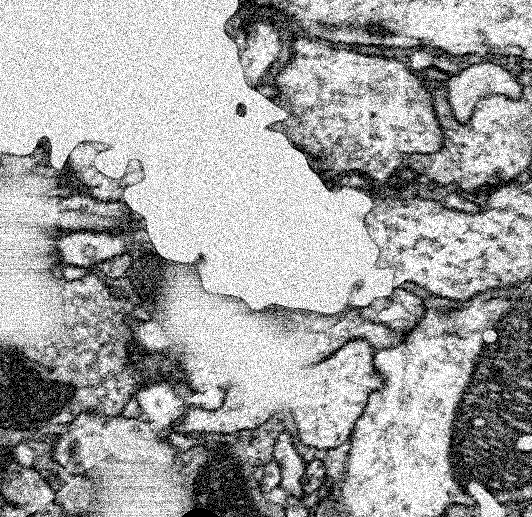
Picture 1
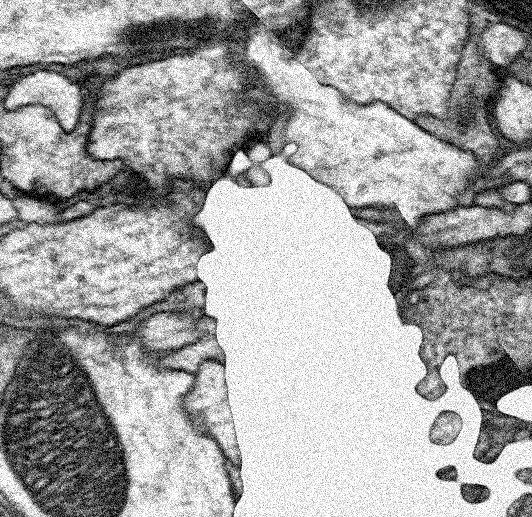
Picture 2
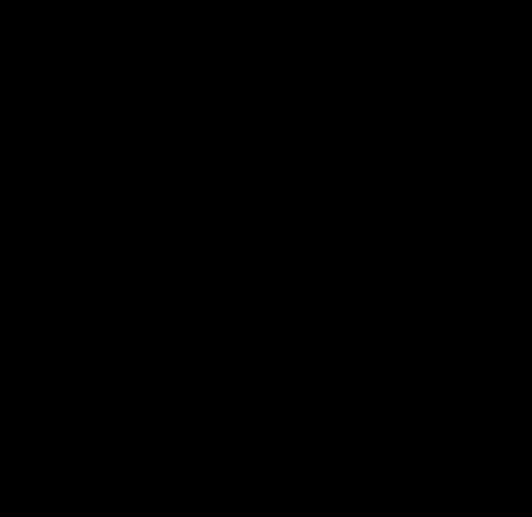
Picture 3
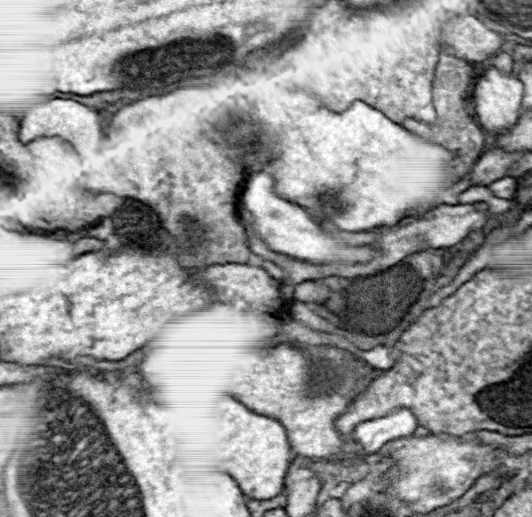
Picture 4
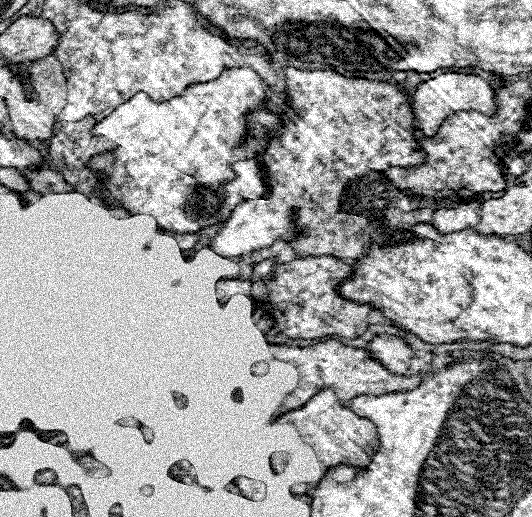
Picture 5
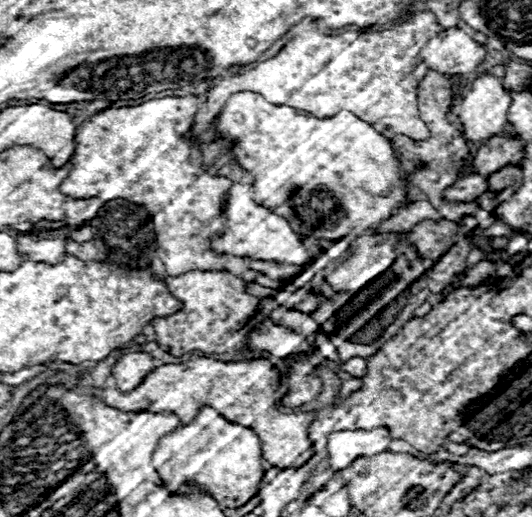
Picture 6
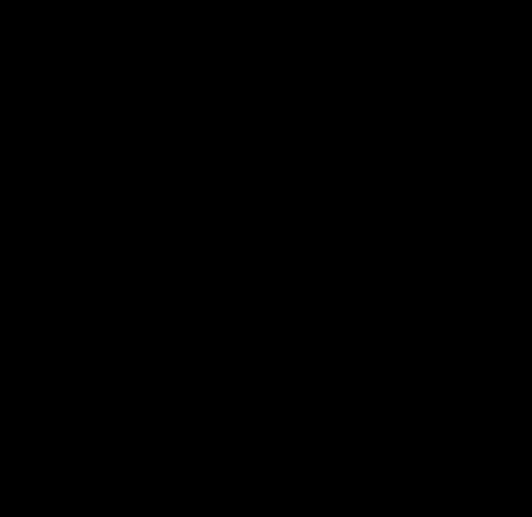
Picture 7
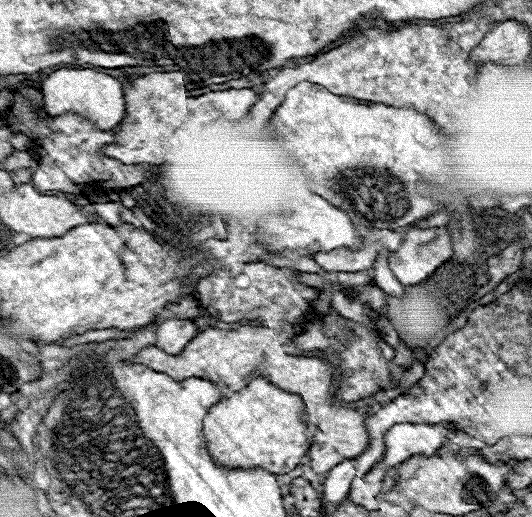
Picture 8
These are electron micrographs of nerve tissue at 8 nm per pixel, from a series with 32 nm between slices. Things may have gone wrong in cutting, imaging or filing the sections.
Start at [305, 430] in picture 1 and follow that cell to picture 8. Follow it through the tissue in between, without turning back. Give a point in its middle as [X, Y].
[259, 426]

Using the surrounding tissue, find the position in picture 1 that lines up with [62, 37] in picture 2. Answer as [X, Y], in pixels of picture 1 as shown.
[462, 28]

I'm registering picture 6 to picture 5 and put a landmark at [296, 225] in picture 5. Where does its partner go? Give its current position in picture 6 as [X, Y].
[227, 238]

